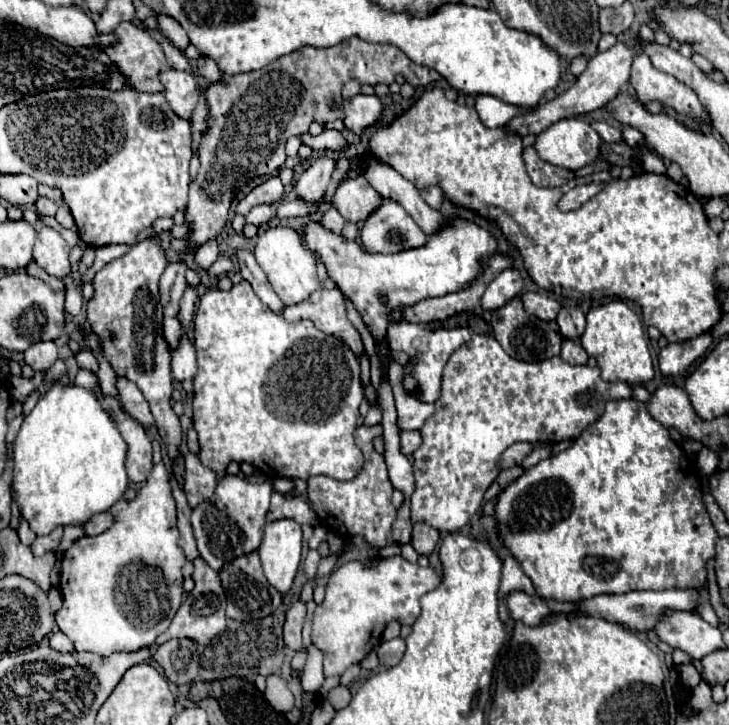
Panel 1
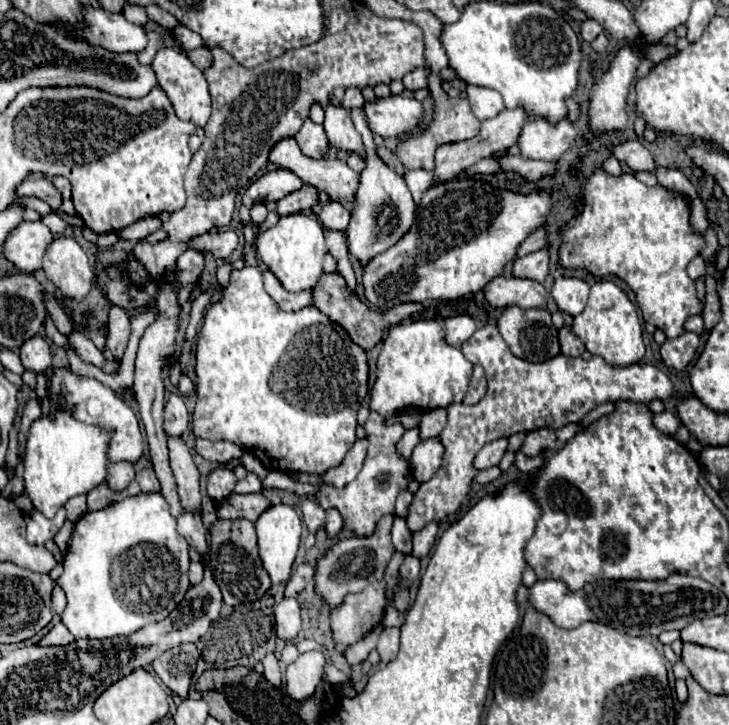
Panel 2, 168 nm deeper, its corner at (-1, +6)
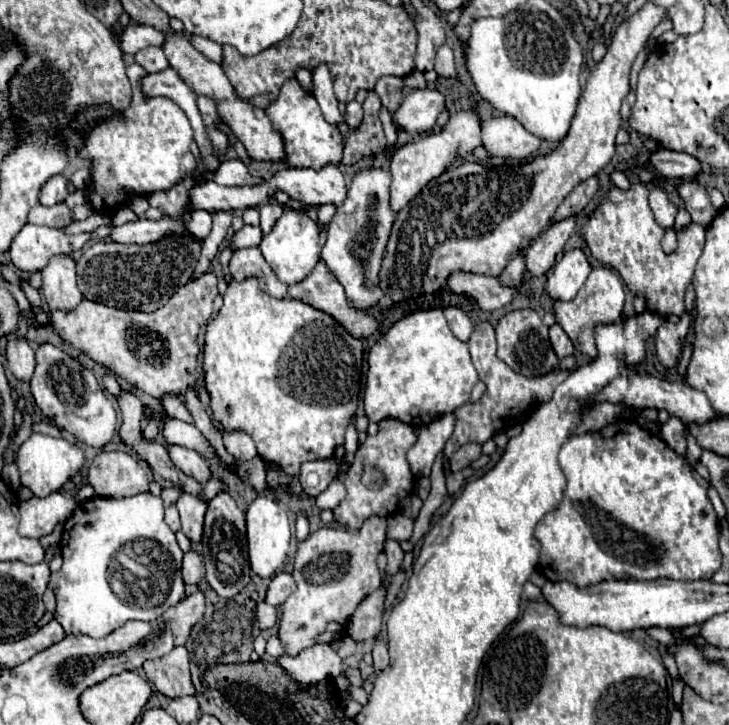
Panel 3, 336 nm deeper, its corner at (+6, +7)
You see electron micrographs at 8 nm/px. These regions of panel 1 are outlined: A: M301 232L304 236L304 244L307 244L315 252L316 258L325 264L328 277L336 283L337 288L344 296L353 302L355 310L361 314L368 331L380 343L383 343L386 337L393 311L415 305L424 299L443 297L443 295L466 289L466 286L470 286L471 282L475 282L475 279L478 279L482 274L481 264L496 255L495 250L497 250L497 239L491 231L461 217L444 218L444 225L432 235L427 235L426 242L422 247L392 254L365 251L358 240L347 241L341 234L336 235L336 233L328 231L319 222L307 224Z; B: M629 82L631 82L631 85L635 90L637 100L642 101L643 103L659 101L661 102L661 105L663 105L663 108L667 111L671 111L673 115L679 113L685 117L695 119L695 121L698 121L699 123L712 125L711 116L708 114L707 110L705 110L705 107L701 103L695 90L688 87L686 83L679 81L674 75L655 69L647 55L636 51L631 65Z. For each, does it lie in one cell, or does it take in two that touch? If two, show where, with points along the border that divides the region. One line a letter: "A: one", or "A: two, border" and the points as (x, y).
A: one
B: one

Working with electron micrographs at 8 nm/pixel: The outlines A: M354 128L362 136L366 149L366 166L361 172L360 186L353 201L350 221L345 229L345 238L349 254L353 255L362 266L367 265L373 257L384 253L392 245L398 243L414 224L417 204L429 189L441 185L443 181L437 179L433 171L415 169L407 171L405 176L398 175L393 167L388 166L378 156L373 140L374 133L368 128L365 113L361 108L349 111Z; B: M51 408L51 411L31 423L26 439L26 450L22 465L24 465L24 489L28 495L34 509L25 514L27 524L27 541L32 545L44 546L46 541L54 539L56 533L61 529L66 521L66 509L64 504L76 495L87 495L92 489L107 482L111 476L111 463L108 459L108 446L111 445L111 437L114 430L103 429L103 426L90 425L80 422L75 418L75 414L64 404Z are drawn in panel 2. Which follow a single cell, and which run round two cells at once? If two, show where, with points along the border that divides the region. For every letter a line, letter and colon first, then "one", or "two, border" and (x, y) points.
A: two, border (404, 176), (406, 186), (412, 200), (416, 204)
B: two, border (63, 508), (51, 518), (34, 509)

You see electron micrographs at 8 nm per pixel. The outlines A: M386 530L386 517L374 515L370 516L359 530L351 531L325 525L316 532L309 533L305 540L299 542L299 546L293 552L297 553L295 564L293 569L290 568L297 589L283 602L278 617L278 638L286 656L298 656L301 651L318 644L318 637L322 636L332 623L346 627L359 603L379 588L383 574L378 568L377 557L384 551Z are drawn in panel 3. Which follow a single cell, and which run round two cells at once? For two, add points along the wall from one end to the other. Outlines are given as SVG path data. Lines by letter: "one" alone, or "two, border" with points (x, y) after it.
A: one

